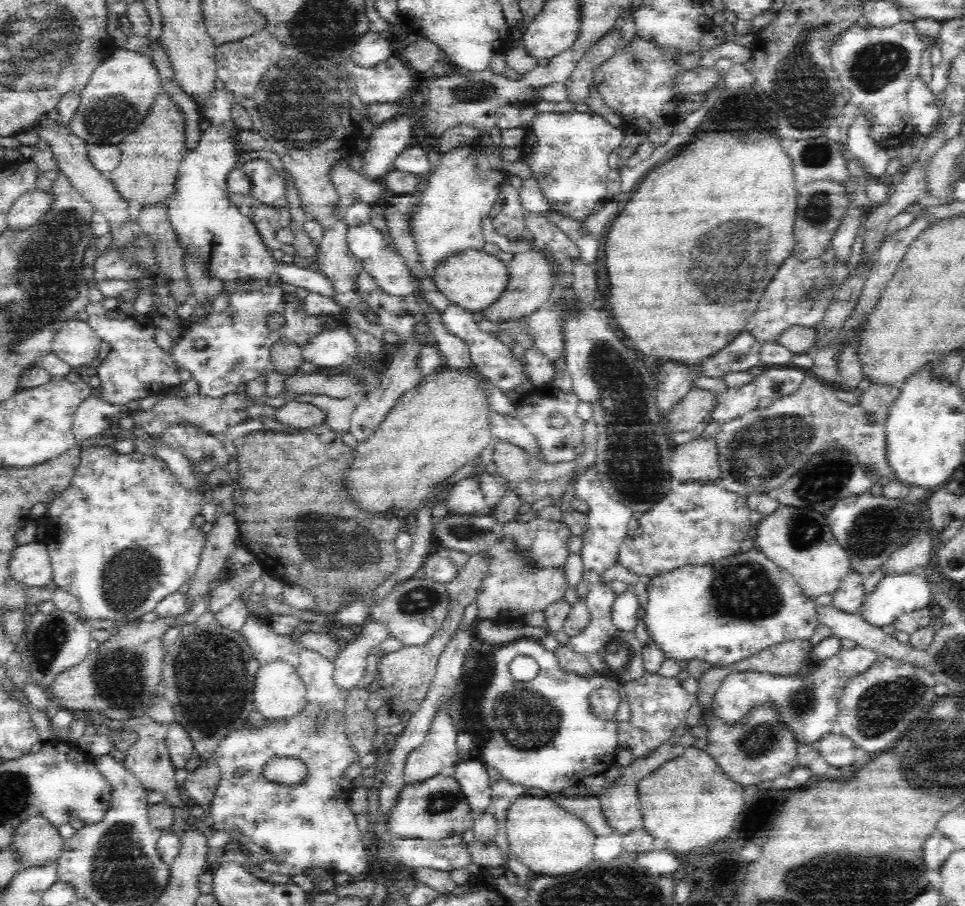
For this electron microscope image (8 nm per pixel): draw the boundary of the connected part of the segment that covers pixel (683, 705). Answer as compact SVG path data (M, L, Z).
M645 672L640 678L636 680L628 680L622 682L625 688L627 701L631 708L631 717L626 724L622 724L618 731L618 744L621 748L627 748L631 750L632 756L648 756L652 750L656 750L658 746L662 746L662 742L666 742L670 738L670 734L674 732L674 729L686 720L686 714L694 704L694 696L690 694L681 683L682 680L676 676L672 678L666 678L660 676L657 672L652 674L651 672Z

